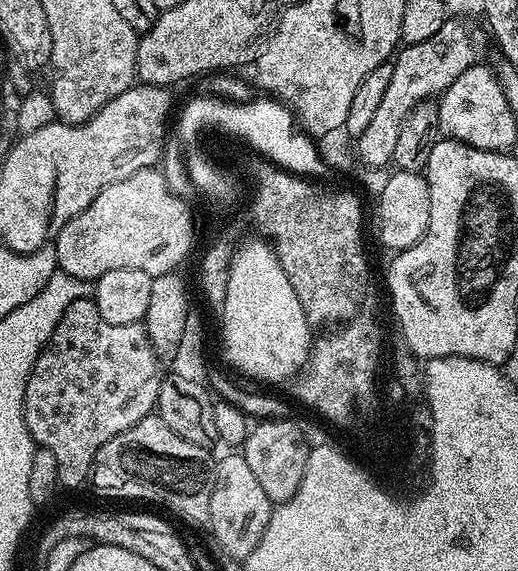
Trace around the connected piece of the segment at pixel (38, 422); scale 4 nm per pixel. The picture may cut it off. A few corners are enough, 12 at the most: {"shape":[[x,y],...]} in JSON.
{"shape":[[77,298],[38,356],[26,428],[59,487],[156,410],[141,323]]}

